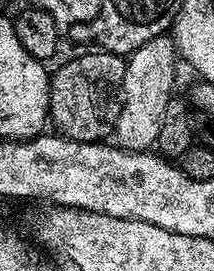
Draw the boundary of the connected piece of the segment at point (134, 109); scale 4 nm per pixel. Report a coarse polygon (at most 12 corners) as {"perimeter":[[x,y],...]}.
{"perimeter":[[167,34],[127,56],[114,132],[148,153],[174,98],[176,45]]}

